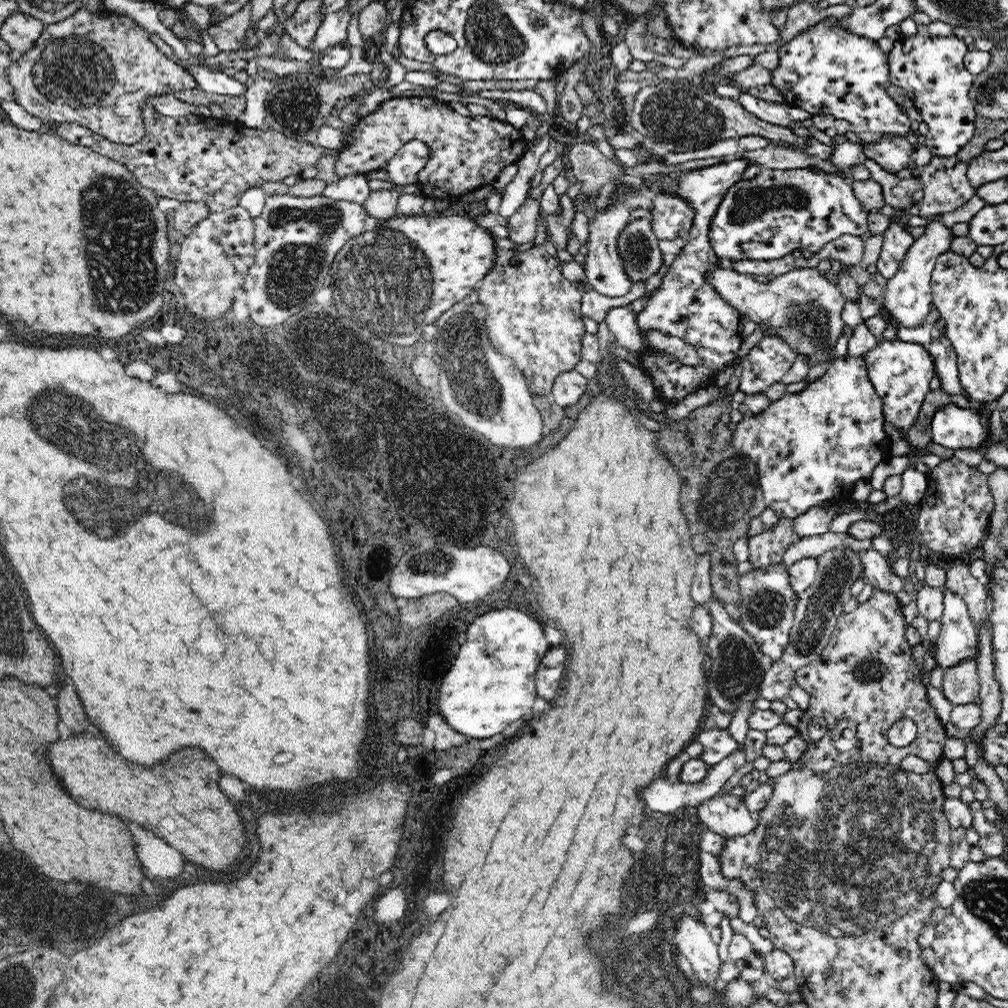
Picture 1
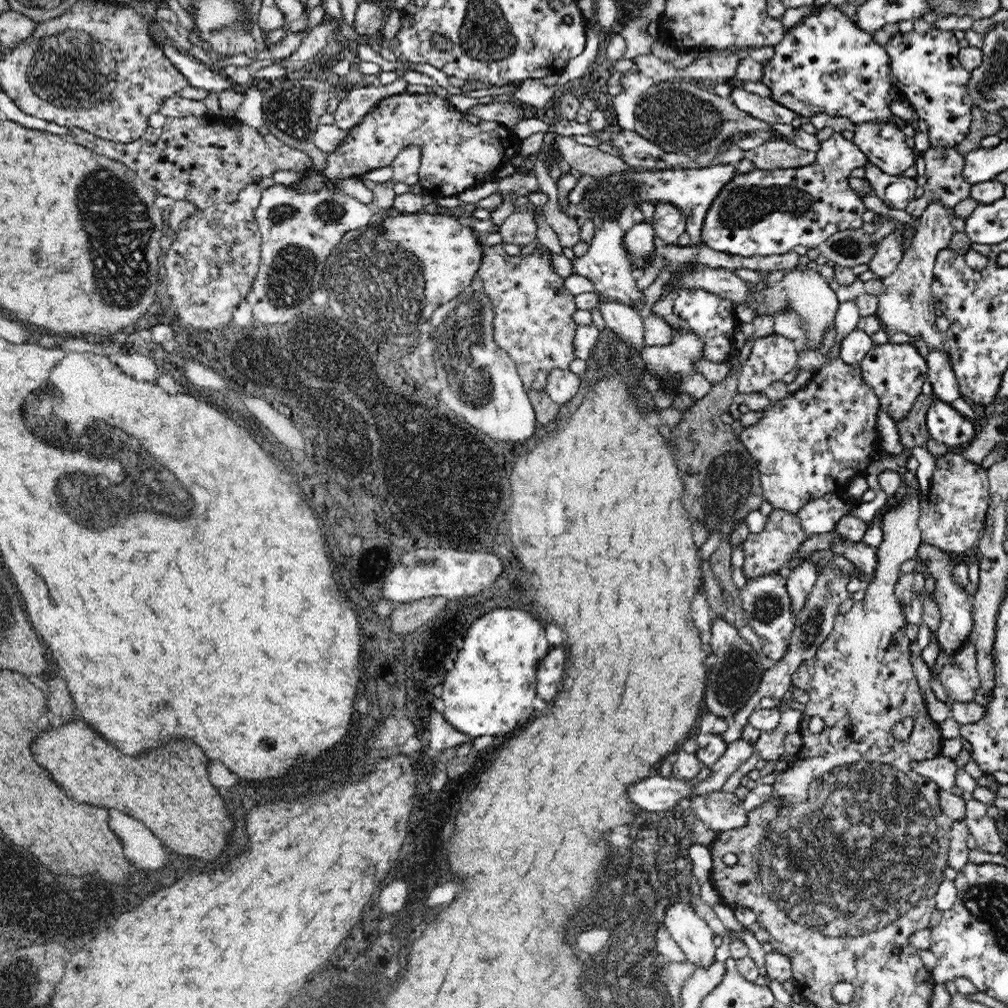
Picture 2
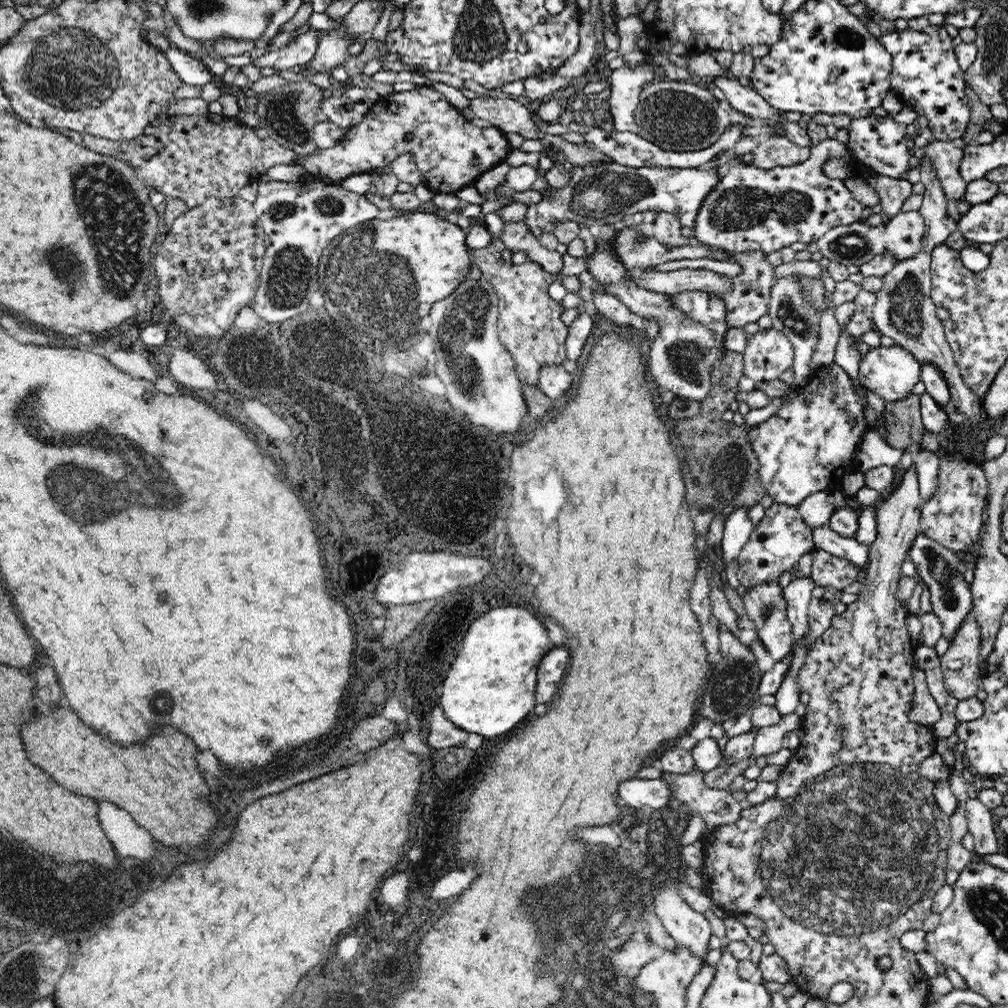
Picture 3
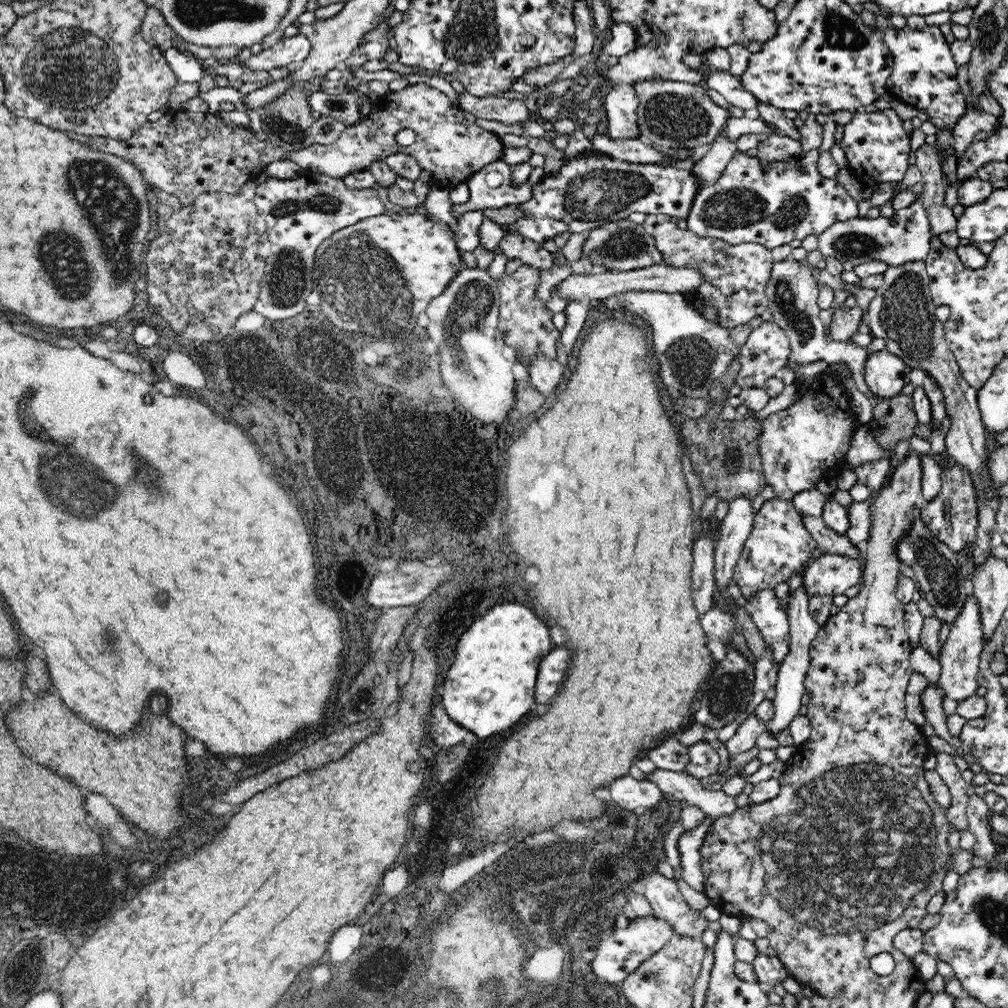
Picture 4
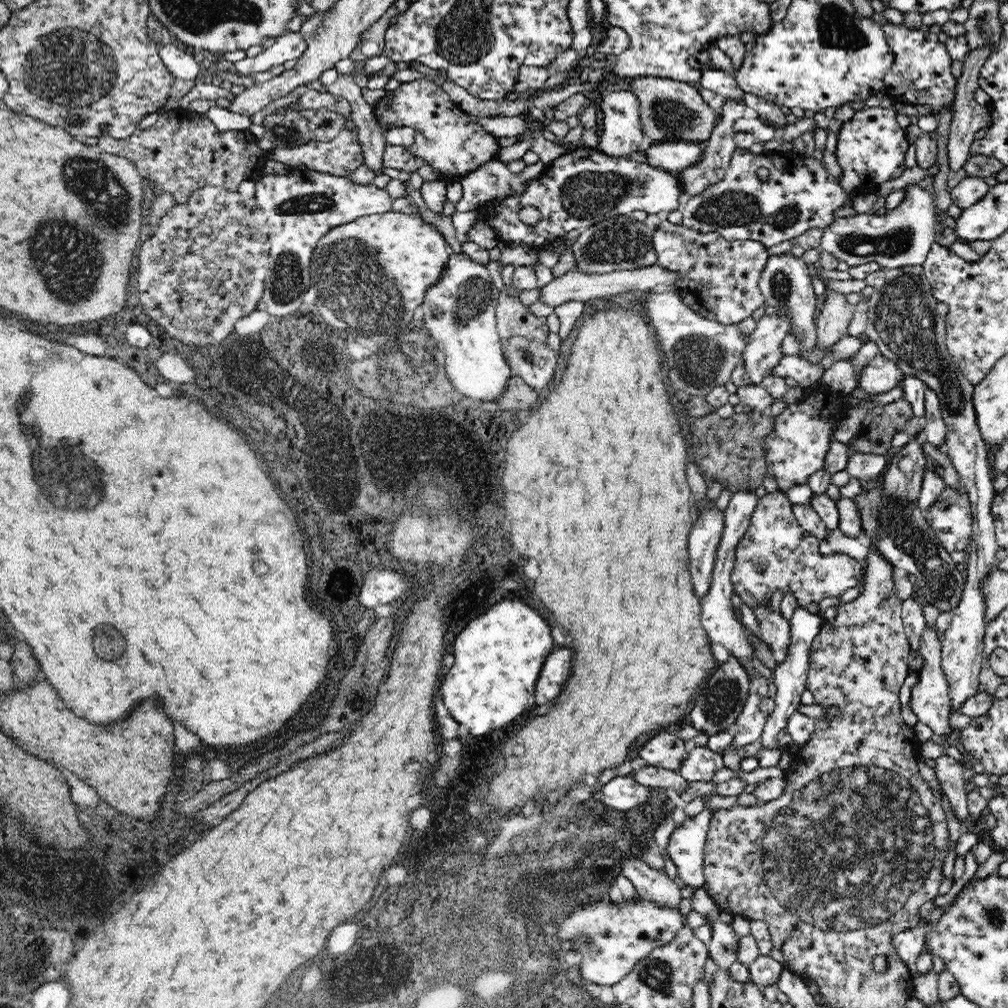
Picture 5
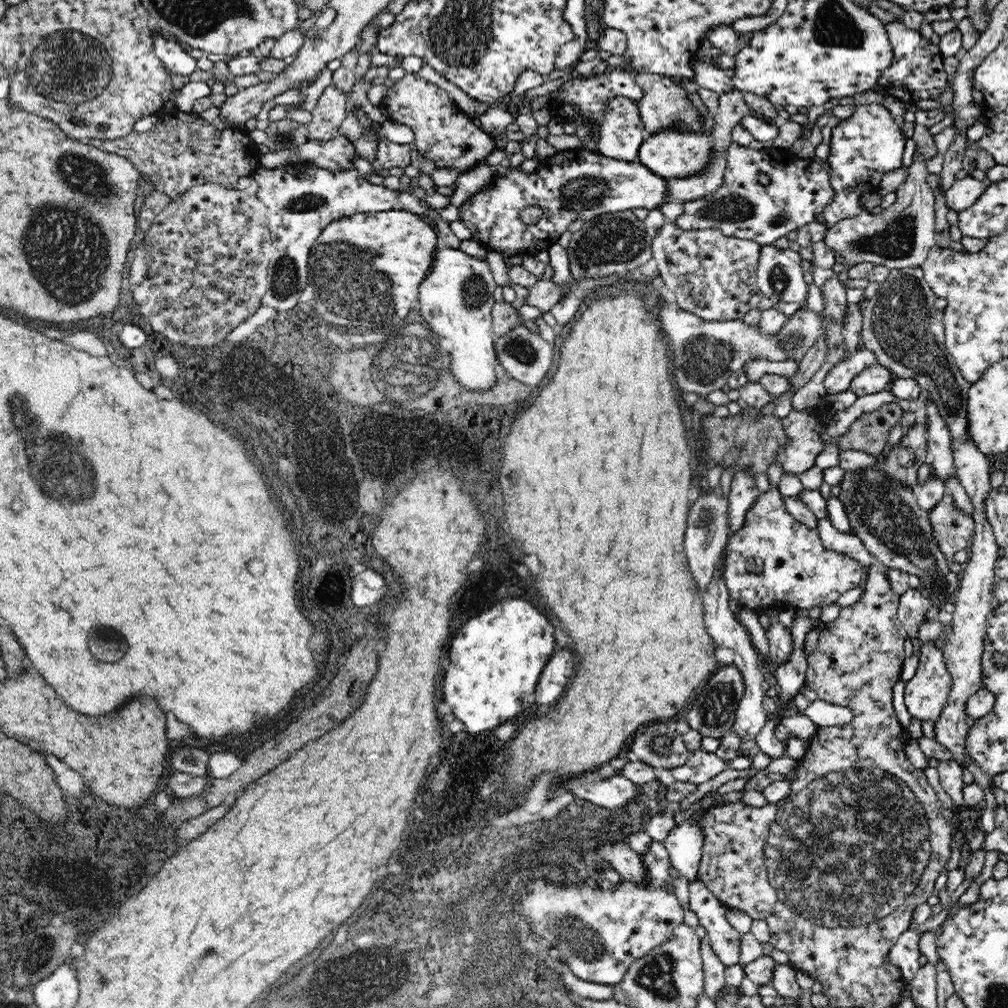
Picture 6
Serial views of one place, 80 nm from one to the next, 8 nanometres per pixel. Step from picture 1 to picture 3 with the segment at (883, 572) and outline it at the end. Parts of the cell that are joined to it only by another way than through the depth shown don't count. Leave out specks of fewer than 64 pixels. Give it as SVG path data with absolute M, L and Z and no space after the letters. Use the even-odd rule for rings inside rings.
M822 525L811 529L816 550L828 552L833 556L853 562L858 568L868 568L870 546L858 542L855 538L844 538L829 526Z

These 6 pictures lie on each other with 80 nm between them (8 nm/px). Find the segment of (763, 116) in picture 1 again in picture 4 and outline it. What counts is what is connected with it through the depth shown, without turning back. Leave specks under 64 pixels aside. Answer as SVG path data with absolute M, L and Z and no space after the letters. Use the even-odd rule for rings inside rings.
M710 71L710 73L706 76L708 86L720 93L728 101L730 107L745 111L756 109L756 106L760 104L760 101L744 89L741 82L728 71Z

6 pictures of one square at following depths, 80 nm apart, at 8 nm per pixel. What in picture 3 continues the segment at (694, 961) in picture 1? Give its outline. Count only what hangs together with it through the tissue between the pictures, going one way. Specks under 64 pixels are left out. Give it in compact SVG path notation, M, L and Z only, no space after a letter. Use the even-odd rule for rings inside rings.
M666 881L658 892L653 894L653 909L675 942L690 949L703 962L710 949L710 922L704 913L696 912L680 897L678 889L674 883Z

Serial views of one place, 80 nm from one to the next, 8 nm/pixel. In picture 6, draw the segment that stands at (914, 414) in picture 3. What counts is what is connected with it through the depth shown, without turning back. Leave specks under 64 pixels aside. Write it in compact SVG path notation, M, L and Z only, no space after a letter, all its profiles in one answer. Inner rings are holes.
M896 402L884 403L877 410L865 412L858 417L841 437L832 437L831 440L841 450L855 450L879 456L887 451L888 432L900 422L902 408Z

